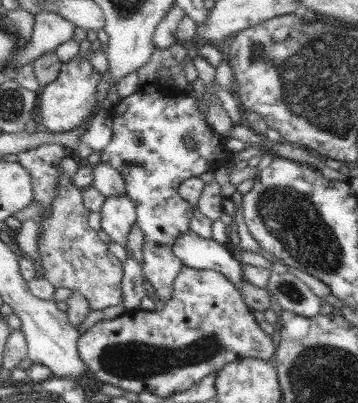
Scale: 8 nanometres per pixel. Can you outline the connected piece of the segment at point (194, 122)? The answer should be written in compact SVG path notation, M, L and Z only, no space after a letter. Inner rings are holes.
M157 82L143 84L137 92L121 98L111 109L112 112L112 138L104 150L100 151L101 162L110 164L115 168L125 182L126 196L132 200L136 207L137 219L135 224L144 234L142 246L142 264L144 278L155 288L156 296L166 302L172 297L172 285L182 268L182 260L173 253L176 240L190 230L189 222L192 218L193 206L186 202L178 192L178 186L190 177L199 177L203 172L212 172L222 168L235 158L235 155L226 147L226 139L214 132L206 120L206 113L198 111L194 96L185 94L181 90L177 94L164 94L158 90ZM192 137L196 141L196 148L186 148L182 139Z

